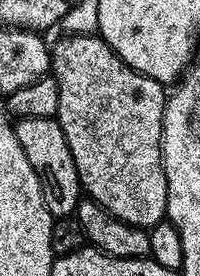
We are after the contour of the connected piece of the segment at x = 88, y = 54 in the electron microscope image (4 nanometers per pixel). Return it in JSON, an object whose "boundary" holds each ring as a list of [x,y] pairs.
{"boundary":[[[98,34],[92,35],[67,35],[59,39],[51,47],[51,70],[50,74],[59,86],[59,113],[58,120],[61,129],[65,133],[65,141],[69,141],[69,149],[73,153],[73,161],[77,165],[79,174],[79,186],[90,198],[99,202],[106,211],[121,222],[136,229],[150,229],[164,222],[167,213],[167,186],[165,185],[165,169],[161,165],[161,125],[163,114],[167,104],[168,92],[164,84],[155,79],[145,77],[140,71],[135,71]]]}

